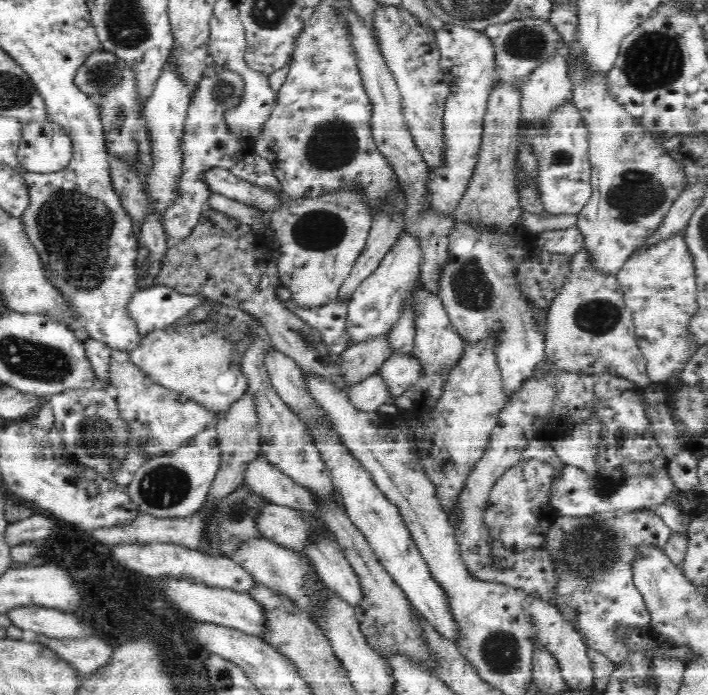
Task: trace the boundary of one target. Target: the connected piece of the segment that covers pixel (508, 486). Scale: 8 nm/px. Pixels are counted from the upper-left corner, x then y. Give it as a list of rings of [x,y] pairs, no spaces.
[[[520,460],[496,481],[489,494],[485,523],[499,544],[520,551],[541,546],[551,521],[559,515],[549,500],[551,470],[550,463]]]

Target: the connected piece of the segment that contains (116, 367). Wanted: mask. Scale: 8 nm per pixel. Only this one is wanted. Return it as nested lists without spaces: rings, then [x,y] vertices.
[[[110,347],[108,372],[113,378],[111,391],[118,406],[118,417],[127,430],[126,449],[130,453],[140,453],[142,464],[178,450],[215,422],[214,415],[198,404],[176,396],[174,392],[147,379],[144,373],[129,362],[128,357],[126,350]]]

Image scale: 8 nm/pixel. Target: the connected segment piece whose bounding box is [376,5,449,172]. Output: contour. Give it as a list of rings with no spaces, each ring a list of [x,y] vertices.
[[[402,5],[381,6],[376,13],[376,29],[380,37],[379,49],[396,79],[403,115],[413,134],[414,142],[431,172],[446,168],[447,152],[445,152],[446,137],[443,118],[449,86],[444,80],[445,72],[441,70],[439,63],[441,56],[435,36],[421,28]]]

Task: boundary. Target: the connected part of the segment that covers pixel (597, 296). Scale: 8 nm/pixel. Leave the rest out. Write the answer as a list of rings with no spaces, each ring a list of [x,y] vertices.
[[[582,249],[579,253],[576,253],[574,256],[570,256],[570,259],[572,271],[570,271],[568,283],[565,284],[562,292],[558,294],[556,299],[554,299],[553,306],[550,307],[549,310],[547,331],[545,332],[546,360],[550,360],[550,362],[557,362],[558,366],[562,366],[562,369],[568,369],[571,371],[582,371],[582,373],[600,374],[608,371],[610,375],[623,377],[624,379],[627,379],[628,381],[634,383],[638,388],[641,388],[643,390],[646,389],[651,382],[648,379],[647,367],[645,366],[646,360],[644,359],[642,351],[640,350],[640,347],[638,347],[638,343],[636,342],[632,315],[631,312],[626,308],[622,296],[622,291],[619,290],[618,279],[616,279],[616,275],[594,274],[594,271],[587,270],[586,251],[584,251],[584,249]]]

